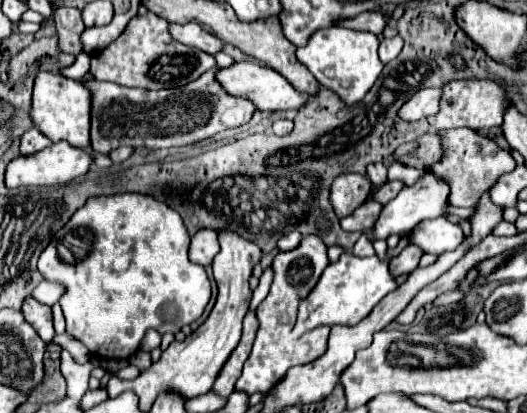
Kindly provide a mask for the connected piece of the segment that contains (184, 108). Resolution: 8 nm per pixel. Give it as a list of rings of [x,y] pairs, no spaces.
[[[220,68],[204,72],[198,80],[166,90],[142,90],[126,88],[114,82],[84,82],[92,96],[90,112],[90,146],[94,152],[110,154],[120,146],[146,146],[146,148],[172,148],[188,146],[200,140],[206,140],[222,130],[238,128],[250,122],[256,106],[248,98],[232,96],[222,90],[216,80]]]

